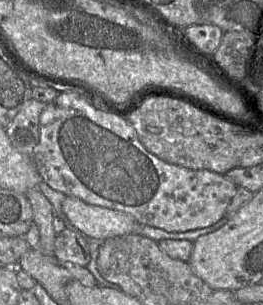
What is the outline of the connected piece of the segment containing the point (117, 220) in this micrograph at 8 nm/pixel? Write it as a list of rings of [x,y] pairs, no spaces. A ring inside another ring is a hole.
[[[66,196],[62,203],[62,210],[66,218],[68,219],[69,223],[78,230],[80,233],[82,233],[85,237],[105,240],[107,238],[116,237],[116,236],[122,236],[127,234],[139,234],[139,227],[140,226],[147,226],[147,225],[140,225],[135,218],[127,213],[99,207],[95,205],[90,205],[81,199],[74,197],[74,196]]]

